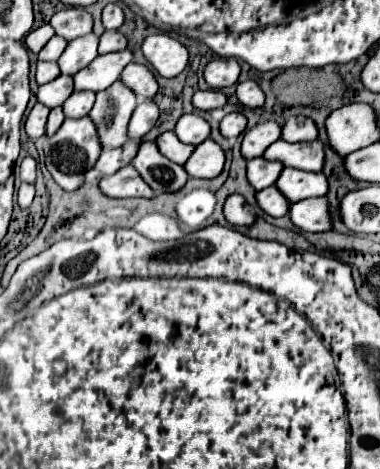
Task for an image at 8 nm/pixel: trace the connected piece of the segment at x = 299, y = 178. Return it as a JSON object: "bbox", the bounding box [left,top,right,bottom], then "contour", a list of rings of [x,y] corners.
{"bbox":[276,168,328,202],"contour":[[[284,168],[276,186],[288,202],[324,196],[328,192],[328,182],[322,172],[304,172],[296,168]]]}

